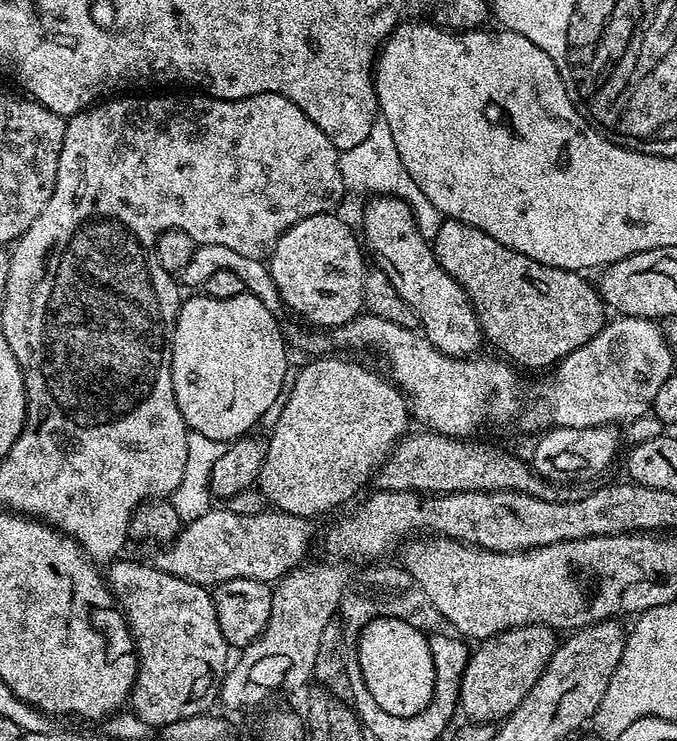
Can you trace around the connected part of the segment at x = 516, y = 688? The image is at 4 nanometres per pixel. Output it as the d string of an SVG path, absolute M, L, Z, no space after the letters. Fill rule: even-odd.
M544 624L518 626L489 640L481 640L469 655L468 665L462 674L459 711L469 721L491 725L492 720L502 722L530 694L534 682L546 670L550 658L556 653L557 633Z

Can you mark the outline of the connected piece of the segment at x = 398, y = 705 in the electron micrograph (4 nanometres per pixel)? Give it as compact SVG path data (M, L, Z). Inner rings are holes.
M377 616L367 622L356 648L360 676L364 679L363 691L388 716L410 718L422 714L434 694L434 658L429 637L398 618Z

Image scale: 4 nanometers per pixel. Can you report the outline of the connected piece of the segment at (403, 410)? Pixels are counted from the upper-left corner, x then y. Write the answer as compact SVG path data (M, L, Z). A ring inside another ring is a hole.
M324 354L309 359L312 361L297 374L296 381L294 376L286 399L275 413L276 425L272 428L272 437L266 440L258 481L258 489L273 509L295 516L317 518L323 512L346 503L367 480L369 483L376 476L396 445L409 435L407 396L387 375L379 376L374 369L356 360L347 360L344 356L347 355Z

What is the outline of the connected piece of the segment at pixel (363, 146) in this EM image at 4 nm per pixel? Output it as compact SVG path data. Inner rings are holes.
M377 118L374 126L370 126L370 134L366 134L363 142L358 142L350 150L340 152L340 173L345 189L349 193L365 192L365 197L397 196L399 200L405 200L412 207L412 213L416 219L416 225L424 239L432 241L438 234L442 217L438 209L418 190L414 178L406 174L406 166L402 166L402 158L398 158L398 146L394 146L394 138L390 135L390 125L382 118Z

